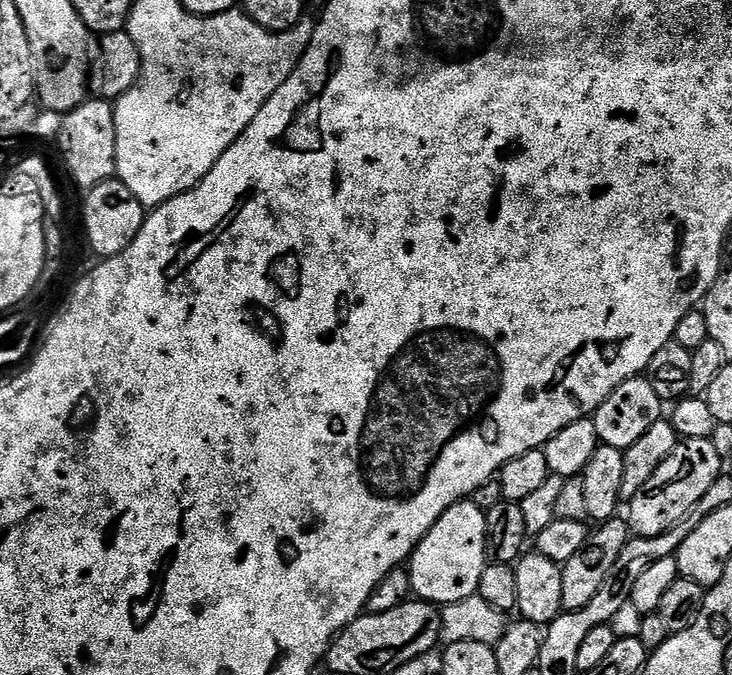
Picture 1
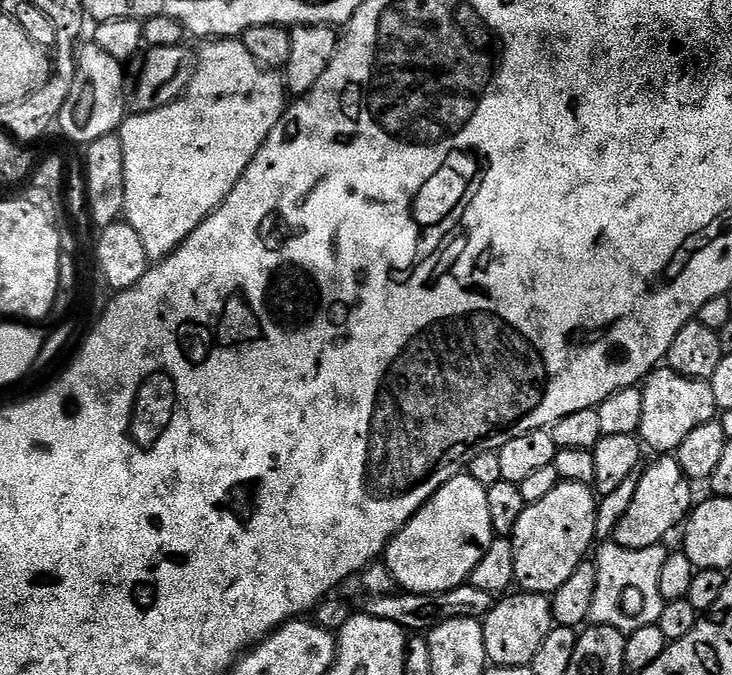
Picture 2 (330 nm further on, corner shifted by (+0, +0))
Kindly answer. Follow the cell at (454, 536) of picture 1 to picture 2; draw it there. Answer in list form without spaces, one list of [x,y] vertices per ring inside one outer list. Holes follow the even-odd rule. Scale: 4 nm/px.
[[[461,474],[446,482],[408,519],[408,525],[388,543],[386,563],[393,581],[405,592],[445,592],[471,577],[474,566],[482,562],[493,539],[490,510],[486,507],[486,489],[478,486],[474,478]]]

